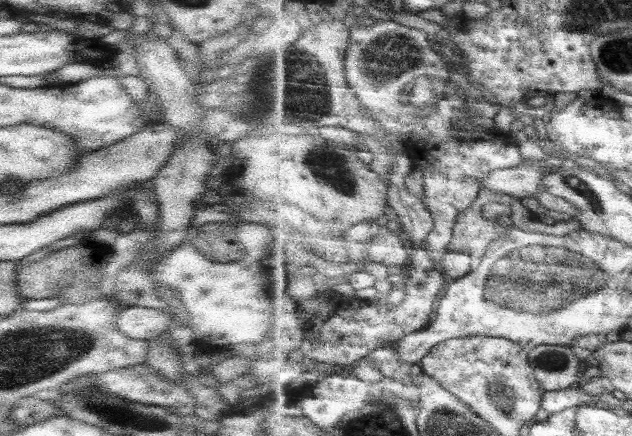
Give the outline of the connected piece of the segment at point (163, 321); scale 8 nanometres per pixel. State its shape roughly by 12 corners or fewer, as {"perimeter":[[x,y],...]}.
{"perimeter":[[132,306],[118,314],[118,327],[135,340],[168,330],[161,309]]}

